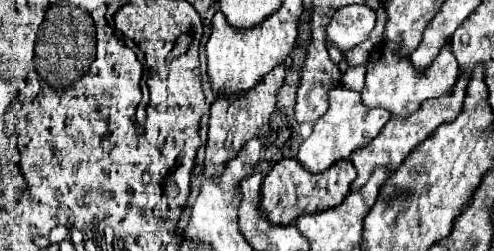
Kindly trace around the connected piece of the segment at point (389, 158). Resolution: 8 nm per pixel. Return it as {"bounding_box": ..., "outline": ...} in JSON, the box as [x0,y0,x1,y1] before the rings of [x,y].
{"bounding_box":[352,77,470,187],"outline":[[[458,77],[454,89],[450,95],[446,97],[438,97],[438,99],[428,99],[422,103],[422,107],[408,115],[408,117],[392,117],[386,127],[380,131],[380,135],[376,139],[370,141],[370,145],[366,145],[364,149],[358,149],[352,153],[352,163],[358,171],[358,179],[354,181],[354,187],[362,187],[370,173],[376,169],[376,167],[392,167],[392,169],[398,169],[402,165],[402,161],[410,155],[410,151],[414,149],[414,145],[422,143],[424,137],[428,137],[438,125],[442,123],[450,123],[454,121],[454,117],[458,117],[458,113],[462,111],[462,101],[466,97],[466,87],[468,87],[468,81],[470,77]]]}

